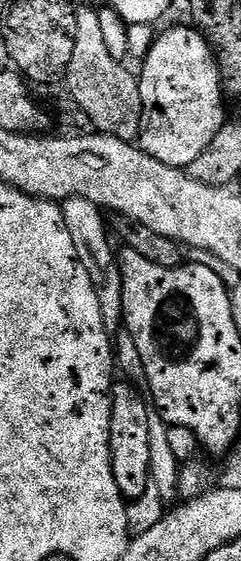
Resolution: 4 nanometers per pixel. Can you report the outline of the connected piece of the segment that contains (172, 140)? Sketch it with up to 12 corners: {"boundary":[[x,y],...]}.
{"boundary":[[172,27],[138,71],[138,145],[187,169],[224,128],[212,45]]}

